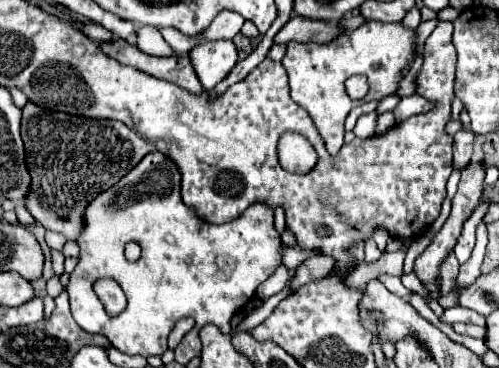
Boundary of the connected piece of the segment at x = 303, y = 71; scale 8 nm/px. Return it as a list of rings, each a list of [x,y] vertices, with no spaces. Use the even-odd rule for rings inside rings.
[[[367,21],[359,29],[343,33],[341,37],[337,37],[337,41],[331,41],[327,45],[297,41],[287,43],[283,67],[291,79],[291,99],[309,111],[331,155],[335,155],[343,145],[343,123],[353,107],[397,93],[403,71],[409,69],[415,61],[415,37],[417,29],[405,27],[403,23]],[[351,75],[367,77],[369,93],[365,95],[365,99],[355,101],[347,95],[345,81]]]

